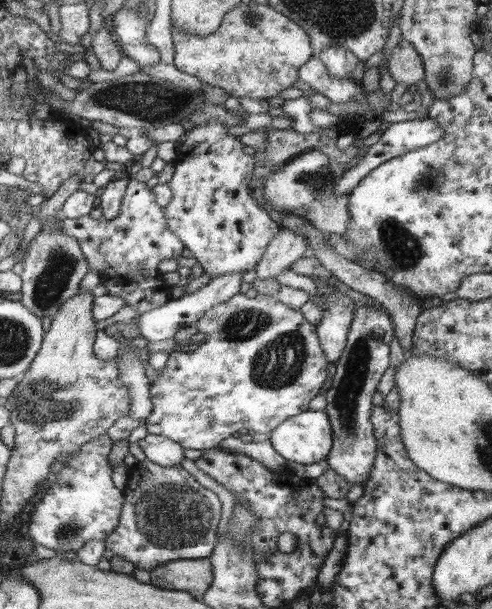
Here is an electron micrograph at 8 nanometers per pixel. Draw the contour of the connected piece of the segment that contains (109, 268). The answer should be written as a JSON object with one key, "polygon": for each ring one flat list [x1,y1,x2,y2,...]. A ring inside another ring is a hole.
{"polygon":[[134,174,127,175,128,185,121,201,117,216,113,220,96,220,91,215,81,218,68,218,58,222,60,230,63,234,71,236,79,243,81,252,86,258,88,270,97,272,101,284,105,284,106,294,109,296,119,296,125,300,124,306,134,306,137,310,137,317,133,319,135,324,138,324,138,317,144,312,149,312,154,308,163,306,169,302,169,286,163,282,157,264,165,258,175,258,181,255,183,248,186,246,183,240,173,232,169,227,169,222,166,216,163,216,163,208,157,206,155,202,155,194,149,190,149,186,145,182,137,182,134,180]]}

